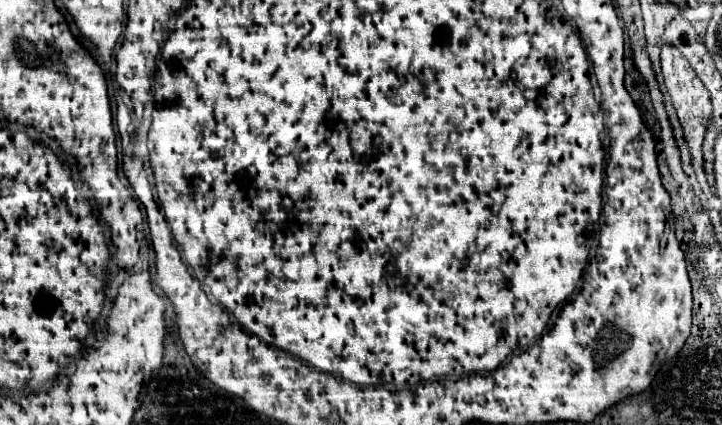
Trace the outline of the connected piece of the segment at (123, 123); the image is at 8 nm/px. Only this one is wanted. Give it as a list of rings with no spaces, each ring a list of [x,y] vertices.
[[[126,107],[118,109],[118,129],[120,129],[122,139],[130,139],[130,135],[128,135],[128,131],[130,131],[130,111]]]

